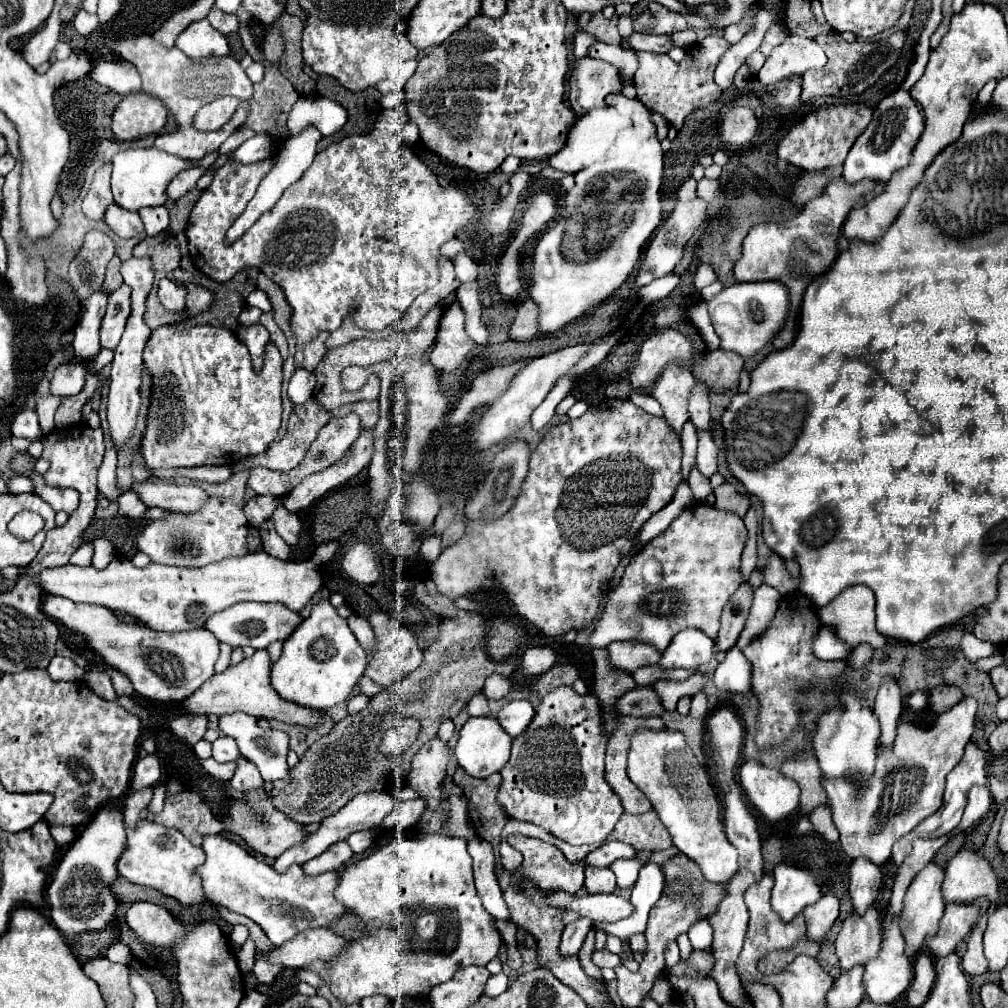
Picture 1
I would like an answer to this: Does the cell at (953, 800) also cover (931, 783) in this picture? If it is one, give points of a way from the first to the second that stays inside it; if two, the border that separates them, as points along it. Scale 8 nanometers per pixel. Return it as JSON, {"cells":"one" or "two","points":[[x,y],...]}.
{"cells":"two","points":[[907,834],[910,834],[911,830],[921,820],[927,819],[931,814],[935,814],[942,806],[947,776],[959,764],[966,745],[969,743]]}

